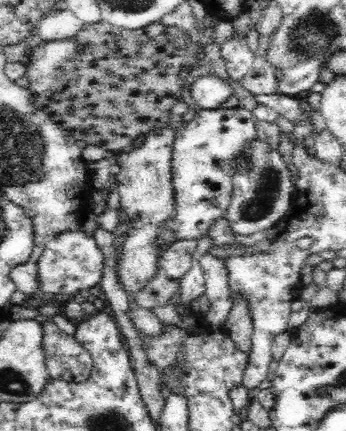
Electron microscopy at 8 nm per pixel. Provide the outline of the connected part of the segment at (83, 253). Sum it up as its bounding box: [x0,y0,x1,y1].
[37,230,105,297]

